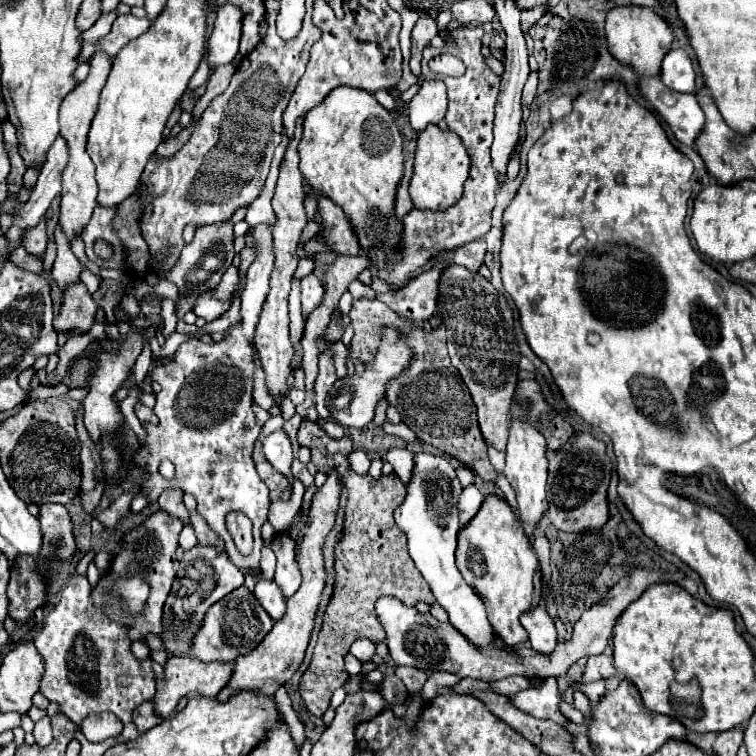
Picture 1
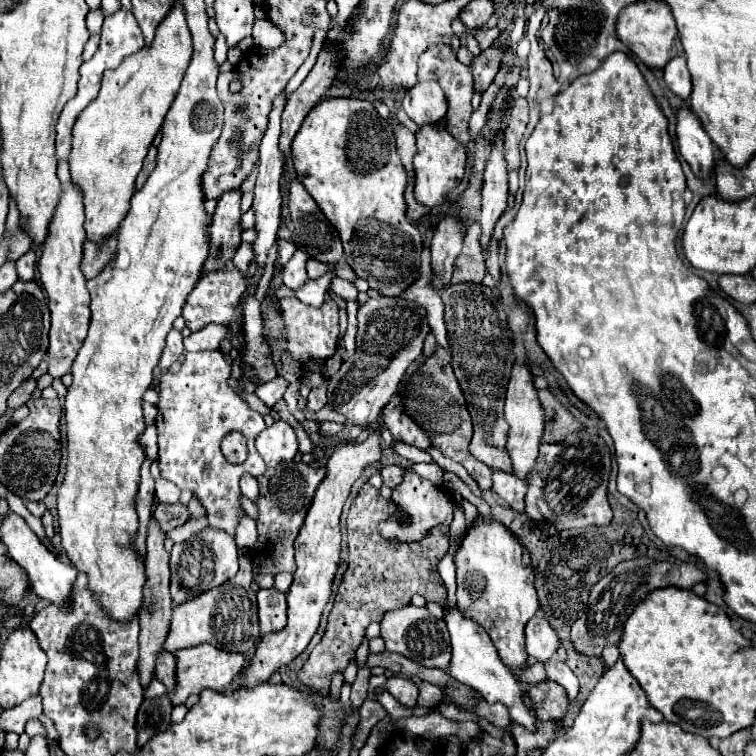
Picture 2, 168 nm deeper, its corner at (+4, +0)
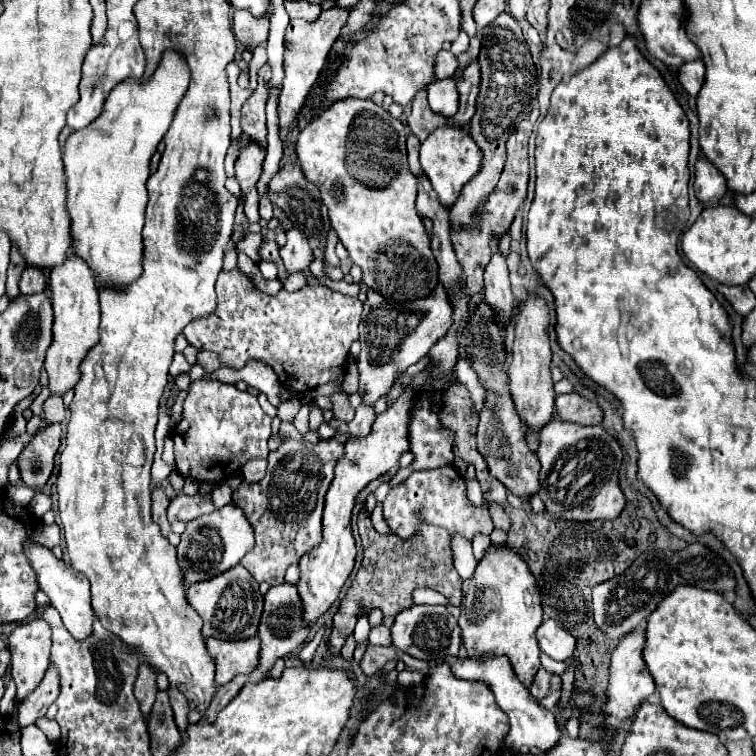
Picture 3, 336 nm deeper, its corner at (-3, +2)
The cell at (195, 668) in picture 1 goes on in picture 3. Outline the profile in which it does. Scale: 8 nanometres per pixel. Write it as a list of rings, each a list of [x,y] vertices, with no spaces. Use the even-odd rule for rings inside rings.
[[[259,637],[247,641],[207,639],[207,651],[215,659],[215,685],[225,685],[239,673],[251,673],[259,663]]]

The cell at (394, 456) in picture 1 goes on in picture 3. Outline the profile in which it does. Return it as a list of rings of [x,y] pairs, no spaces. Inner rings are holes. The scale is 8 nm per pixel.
[[[455,467],[431,469],[423,473],[411,473],[403,483],[395,485],[383,501],[383,517],[393,531],[393,535],[401,539],[415,537],[419,525],[439,525],[449,533],[461,533],[471,539],[477,531],[491,533],[493,521],[487,511],[487,503],[481,507],[471,507],[465,497],[465,481]]]

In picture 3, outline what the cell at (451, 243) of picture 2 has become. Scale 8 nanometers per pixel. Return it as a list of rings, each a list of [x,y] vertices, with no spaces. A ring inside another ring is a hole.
[[[501,13],[483,33],[517,33],[519,37],[503,37],[497,41],[489,41],[483,45],[479,63],[481,63],[481,91],[477,99],[477,111],[471,119],[471,137],[483,151],[483,165],[479,173],[465,183],[457,203],[449,209],[449,221],[451,221],[451,231],[455,233],[479,233],[479,219],[477,211],[481,205],[487,201],[487,197],[495,191],[499,175],[503,171],[505,163],[505,141],[507,137],[515,131],[517,123],[529,117],[531,113],[531,101],[537,95],[537,65],[531,59],[525,35],[517,19],[513,19],[509,13]]]

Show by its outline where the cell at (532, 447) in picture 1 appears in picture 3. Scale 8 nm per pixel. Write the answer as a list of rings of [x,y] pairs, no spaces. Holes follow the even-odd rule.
[[[529,295],[525,305],[519,307],[517,323],[515,323],[515,343],[513,343],[513,361],[509,367],[509,389],[511,397],[517,409],[517,415],[521,417],[527,431],[541,431],[553,417],[553,379],[549,373],[551,365],[551,349],[549,349],[549,337],[547,337],[547,325],[549,325],[549,309],[543,299]]]

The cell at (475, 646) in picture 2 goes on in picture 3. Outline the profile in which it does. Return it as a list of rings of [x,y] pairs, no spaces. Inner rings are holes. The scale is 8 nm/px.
[[[485,655],[479,659],[459,659],[459,657],[451,657],[445,659],[447,665],[451,667],[453,675],[459,679],[475,679],[475,681],[483,681],[489,685],[489,689],[495,695],[497,705],[507,713],[509,717],[509,733],[505,737],[505,749],[509,753],[517,753],[521,747],[539,747],[541,751],[551,749],[553,745],[557,745],[561,731],[555,725],[555,715],[553,711],[547,711],[531,693],[529,689],[519,681],[519,677],[515,675],[509,659],[505,655]]]

